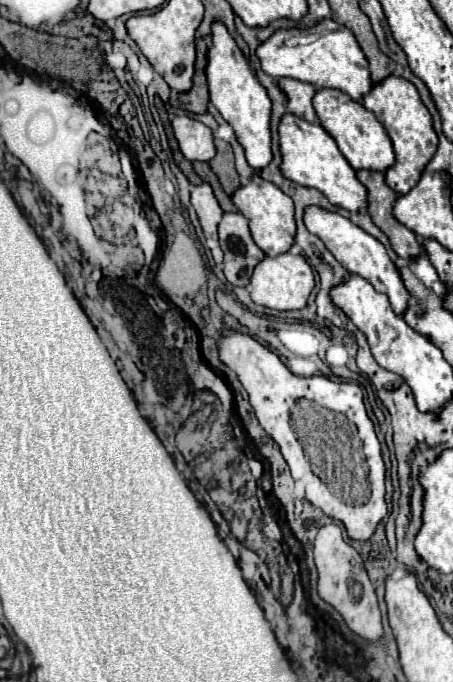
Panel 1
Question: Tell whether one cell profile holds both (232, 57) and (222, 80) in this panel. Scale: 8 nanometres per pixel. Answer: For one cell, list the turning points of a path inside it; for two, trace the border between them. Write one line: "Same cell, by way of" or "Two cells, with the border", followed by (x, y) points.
Same cell, by way of (225, 69)

